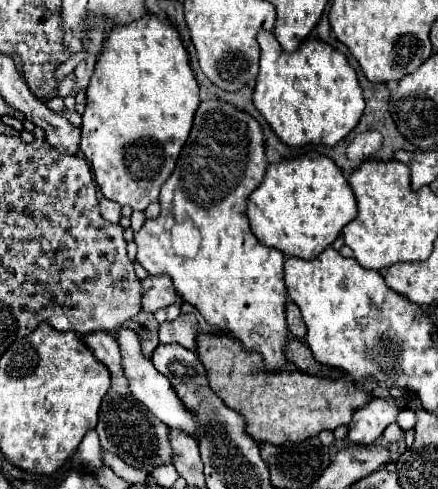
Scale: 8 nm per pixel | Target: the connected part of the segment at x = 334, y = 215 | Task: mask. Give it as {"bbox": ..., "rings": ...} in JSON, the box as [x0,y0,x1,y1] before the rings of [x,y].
{"bbox":[248,157,358,259],"rings":[[[302,157],[292,161],[282,161],[278,165],[270,165],[264,181],[248,199],[248,219],[254,235],[266,247],[274,247],[282,251],[286,257],[300,259],[316,259],[324,249],[328,249],[336,237],[342,233],[344,225],[348,225],[358,215],[356,197],[344,179],[342,171],[328,157]]]}

